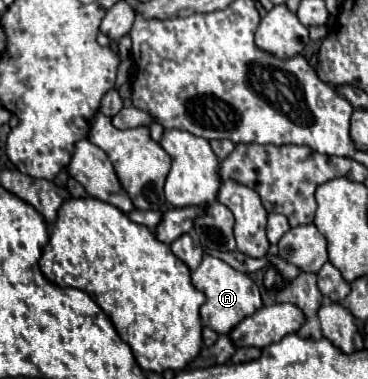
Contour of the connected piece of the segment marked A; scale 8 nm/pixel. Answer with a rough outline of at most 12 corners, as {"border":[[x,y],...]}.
{"border":[[205,255],[191,281],[201,321],[229,333],[263,307],[249,275]]}

